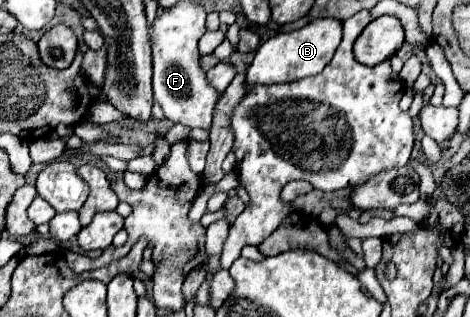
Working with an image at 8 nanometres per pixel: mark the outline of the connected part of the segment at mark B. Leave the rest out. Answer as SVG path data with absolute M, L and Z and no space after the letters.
M316 18L300 30L282 32L268 38L258 50L248 66L244 90L252 90L258 84L278 84L278 82L292 82L296 78L314 76L324 70L324 66L332 60L334 50L342 40L342 22L336 18Z

